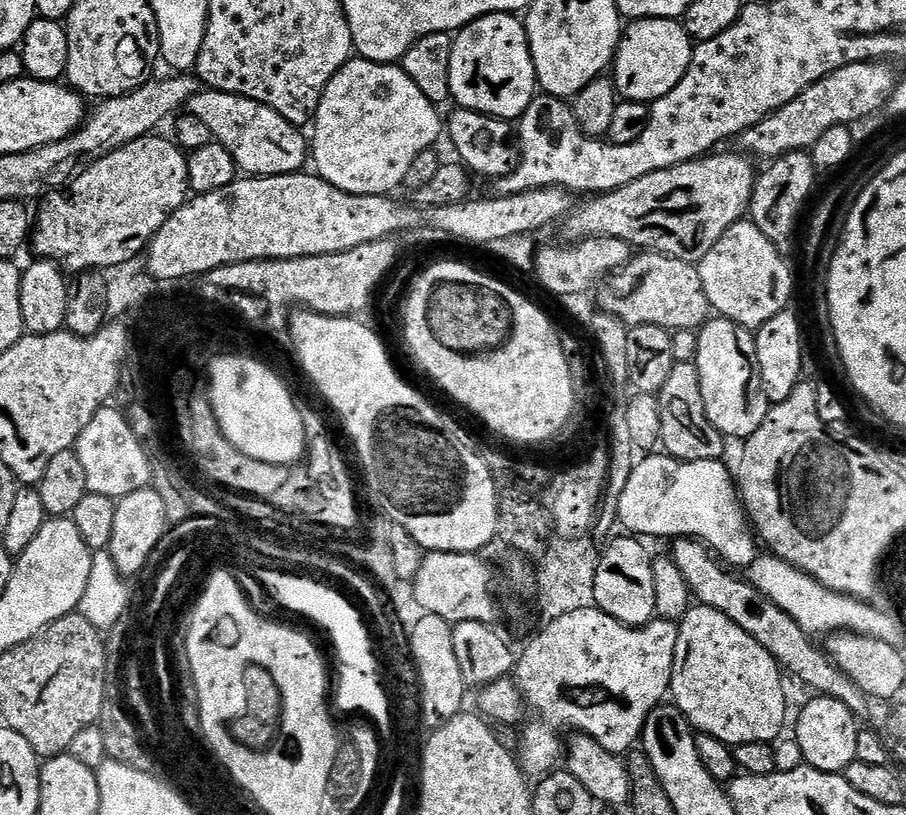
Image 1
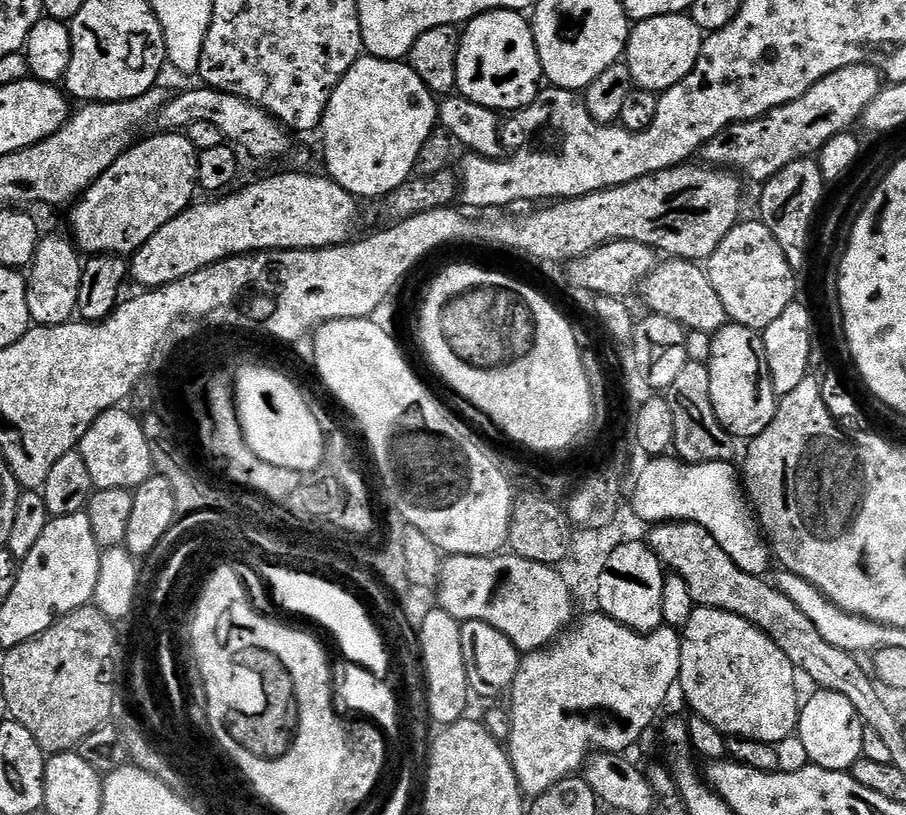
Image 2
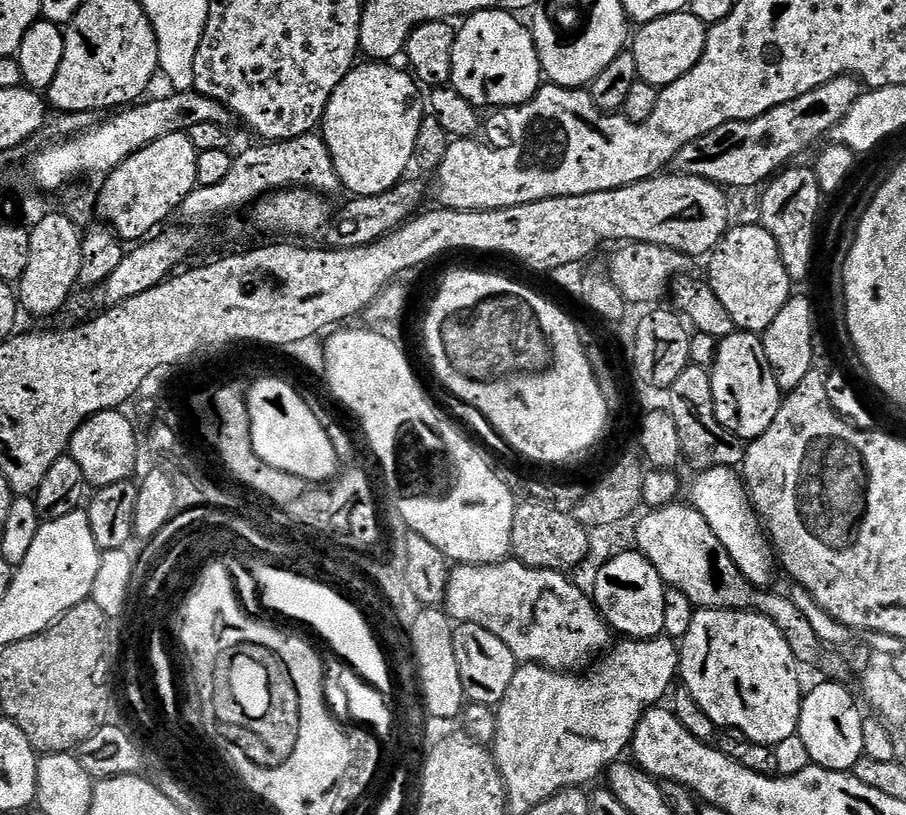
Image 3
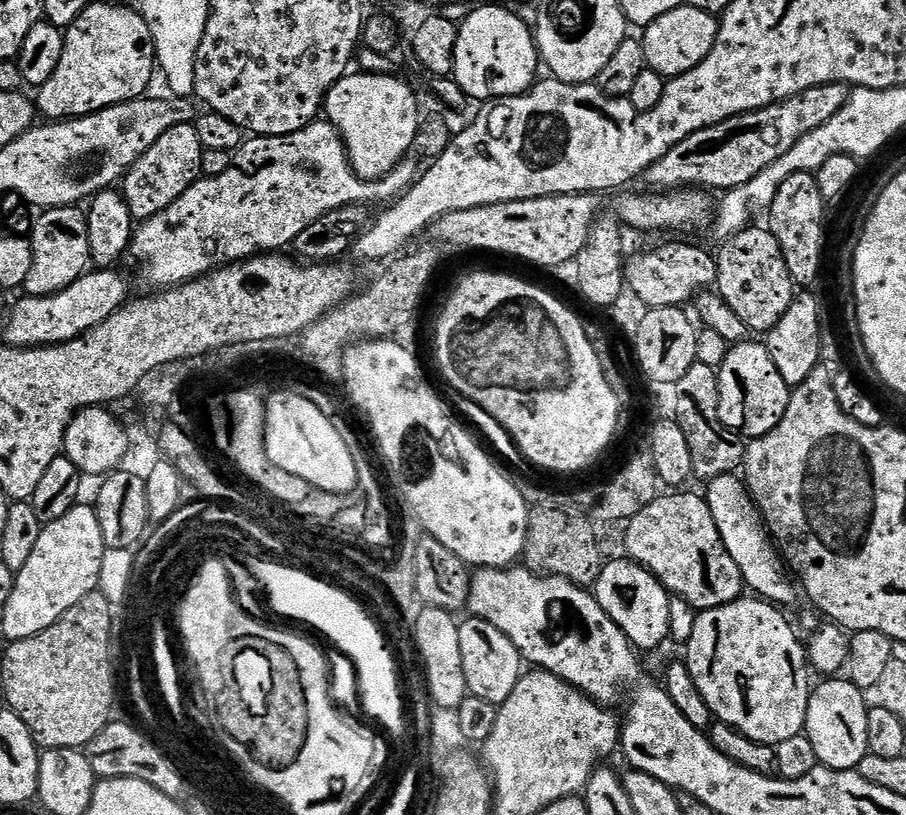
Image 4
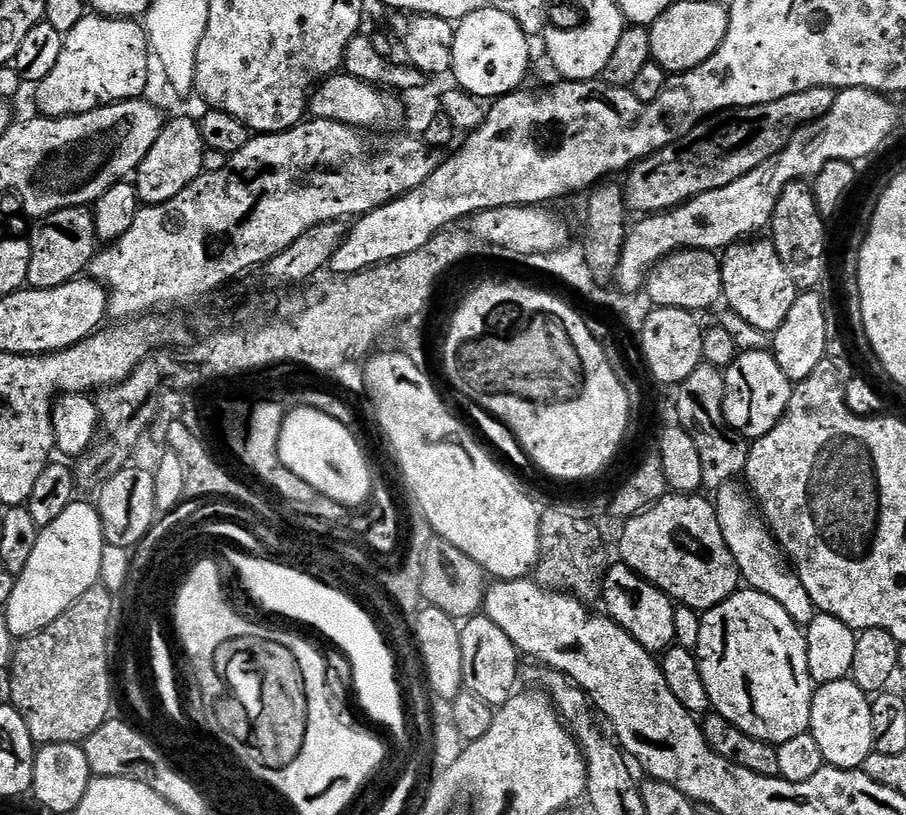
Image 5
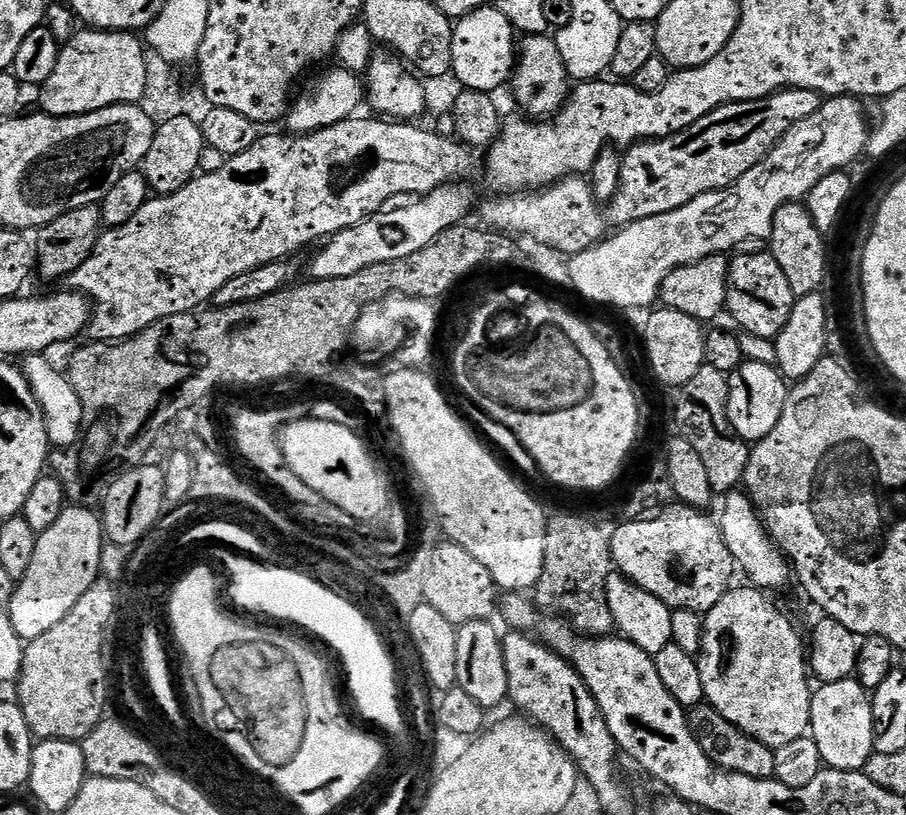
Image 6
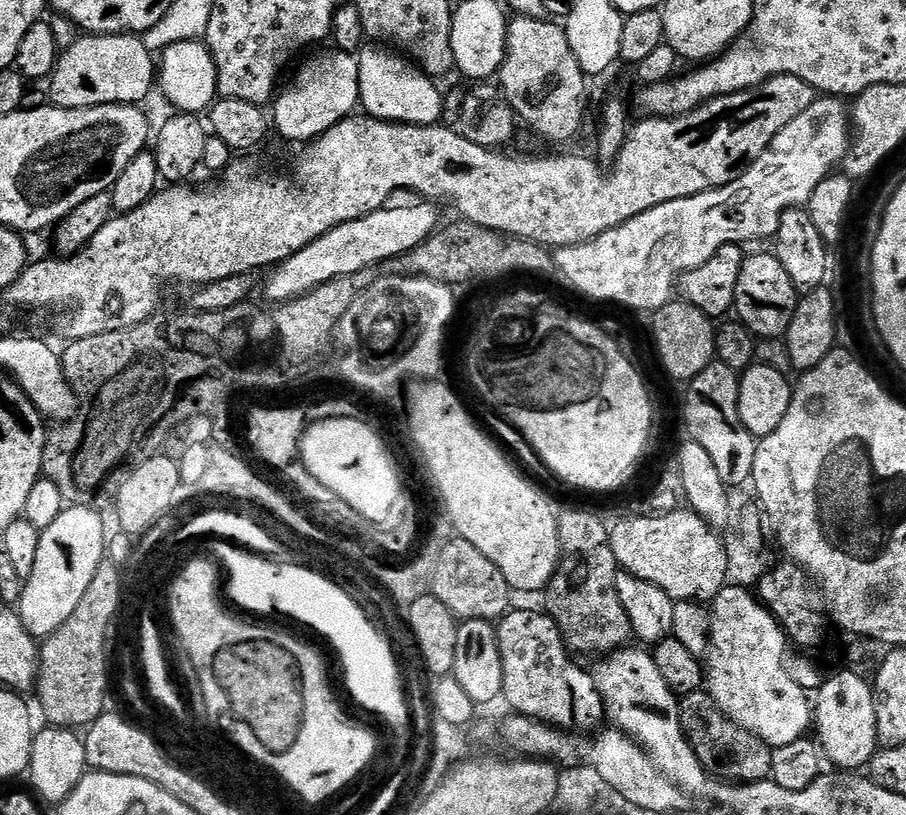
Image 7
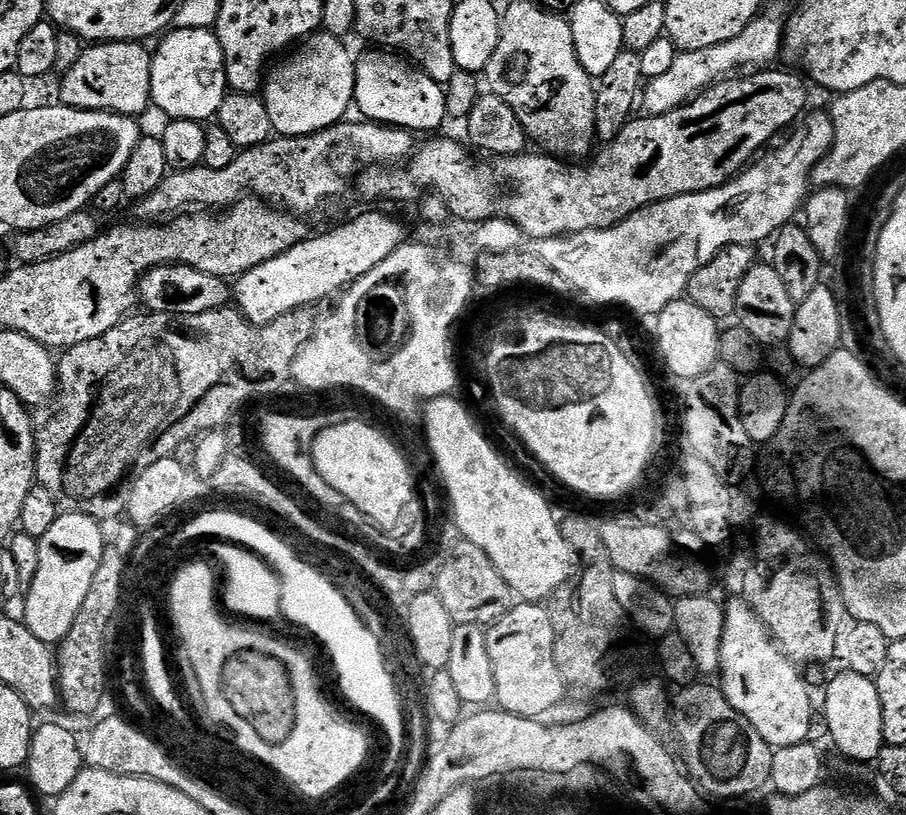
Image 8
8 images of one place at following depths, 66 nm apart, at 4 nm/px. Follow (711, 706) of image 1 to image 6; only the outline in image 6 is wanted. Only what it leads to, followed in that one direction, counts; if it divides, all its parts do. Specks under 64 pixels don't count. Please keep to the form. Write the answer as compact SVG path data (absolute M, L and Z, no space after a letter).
M755 586L733 587L703 617L704 637L698 653L704 699L722 718L750 734L773 750L802 738L812 723L812 693L808 688L810 672L806 667L806 648L800 645L796 628L780 613L767 591Z

